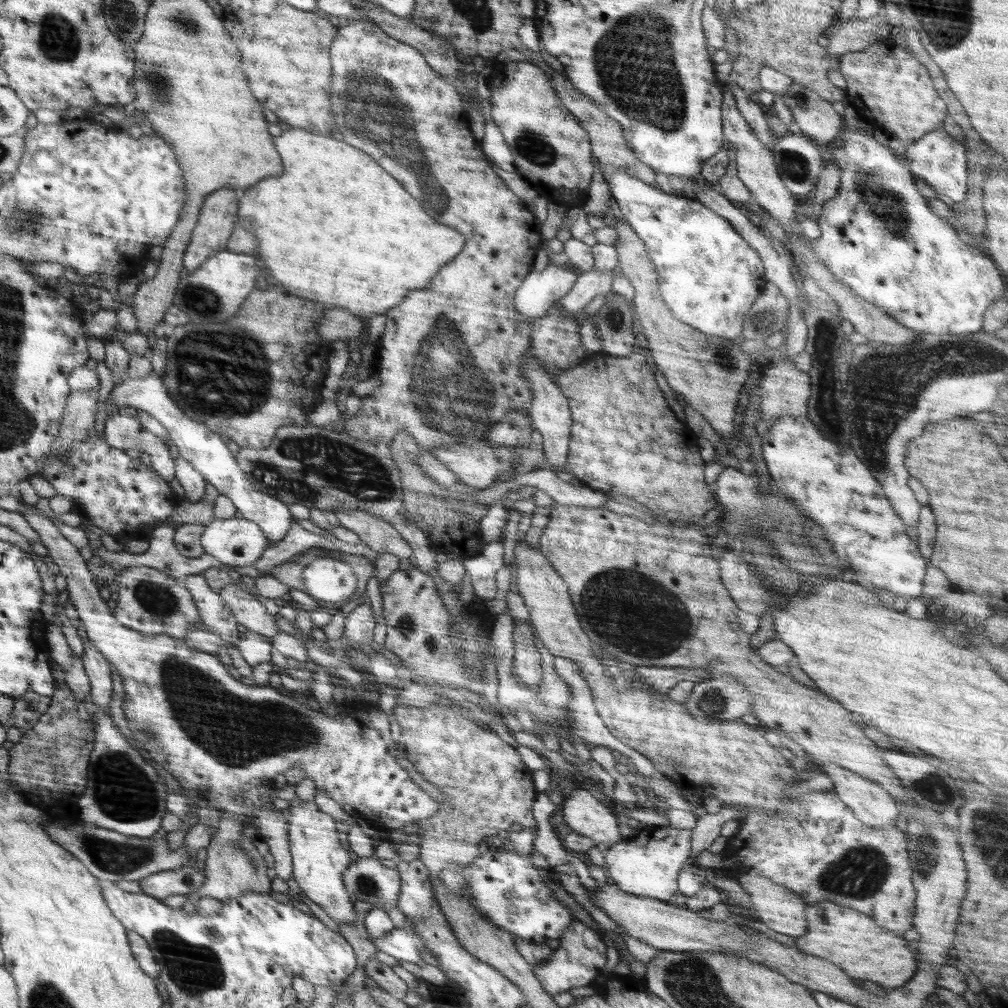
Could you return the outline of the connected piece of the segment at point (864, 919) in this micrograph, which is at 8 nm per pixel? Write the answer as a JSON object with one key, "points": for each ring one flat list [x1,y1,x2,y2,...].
{"points":[[832,902,807,904,805,908,808,932,795,937,796,947,800,952,820,956,842,968,850,978,872,980,887,990,903,986,917,971,918,962,912,954,911,943,880,928,870,916,840,908]]}

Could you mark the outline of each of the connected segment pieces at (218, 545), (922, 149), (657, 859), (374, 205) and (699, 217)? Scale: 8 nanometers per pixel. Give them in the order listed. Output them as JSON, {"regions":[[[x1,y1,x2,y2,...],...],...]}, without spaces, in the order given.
{"regions":[[[232,517,206,525,200,546,227,569,250,567,268,550,268,539,252,520]],[[943,128,934,129,906,146,906,156,911,172,927,181,936,193,948,196,955,203,965,199,968,192,968,164,964,143,951,138]],[[672,827,656,828,646,844,622,840,604,852,604,869,609,882,620,890,667,901,677,892,677,878,691,850,693,830]],[[298,128,276,136,274,146,282,156,284,172,244,192,237,204,236,225,256,236,260,260,288,292,316,300,325,309,346,308,356,317,370,319,400,304,410,290,426,288,440,266,454,260,464,248,464,236,434,222,400,182,358,148]],[[614,172,607,184,615,211,626,218,627,223,647,248,646,252,659,276,661,297,674,317,704,334,741,340,745,314,764,292,768,282,763,275,765,268,758,251,736,232,729,220,706,208,696,199,652,188,650,184,623,172]]]}

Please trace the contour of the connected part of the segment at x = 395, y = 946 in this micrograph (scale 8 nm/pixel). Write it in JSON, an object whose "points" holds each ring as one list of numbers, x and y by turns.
{"points":[[408,918,406,924,404,929,394,928,377,937,369,934,369,939,378,952,385,952,394,958,413,962,421,967,425,966,426,963,420,955,420,948,429,952,429,946,415,929,414,920]]}

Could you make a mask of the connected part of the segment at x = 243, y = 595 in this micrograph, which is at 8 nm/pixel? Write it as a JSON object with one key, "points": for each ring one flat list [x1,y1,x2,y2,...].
{"points":[[228,584,217,592,220,599,232,611,238,623,243,624,250,632,256,632,270,639,277,635,278,625,266,611,266,607,248,591,241,590,236,584]]}

